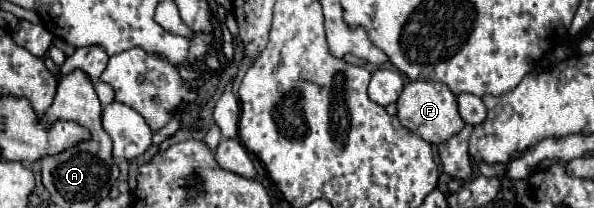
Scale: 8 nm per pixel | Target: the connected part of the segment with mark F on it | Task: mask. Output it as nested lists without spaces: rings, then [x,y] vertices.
[[[409,81],[397,99],[397,117],[401,125],[409,127],[415,135],[429,143],[443,143],[463,129],[463,119],[457,111],[457,99],[445,83],[437,81]]]

